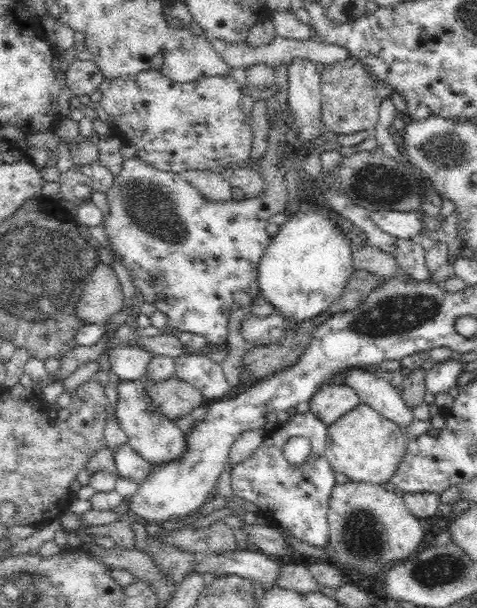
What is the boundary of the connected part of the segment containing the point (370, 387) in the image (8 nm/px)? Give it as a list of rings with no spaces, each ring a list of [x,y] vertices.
[[[350,368],[344,371],[344,384],[358,393],[360,402],[371,406],[403,430],[404,426],[412,424],[412,409],[406,406],[400,391],[388,381],[376,376],[369,368]]]

